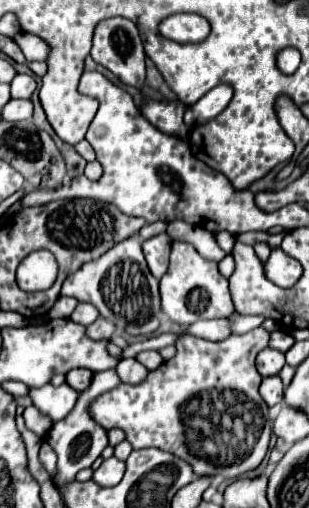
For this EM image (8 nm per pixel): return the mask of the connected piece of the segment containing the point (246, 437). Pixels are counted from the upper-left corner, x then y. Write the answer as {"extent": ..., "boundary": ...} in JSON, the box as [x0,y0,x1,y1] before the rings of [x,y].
{"extent":[90,328,272,480],"boundary":[[[254,328],[246,334],[232,334],[222,342],[210,342],[196,338],[192,334],[180,334],[176,340],[174,358],[162,362],[156,370],[148,372],[146,380],[140,384],[120,384],[108,394],[98,396],[90,406],[90,418],[96,420],[106,430],[120,428],[134,450],[160,448],[178,458],[190,462],[194,476],[210,476],[216,480],[236,480],[246,472],[260,466],[268,452],[272,422],[268,420],[268,406],[258,394],[262,376],[256,370],[256,354],[268,346],[270,332]]]}

